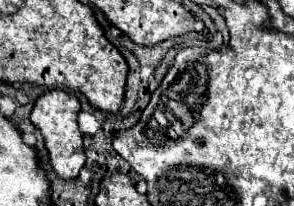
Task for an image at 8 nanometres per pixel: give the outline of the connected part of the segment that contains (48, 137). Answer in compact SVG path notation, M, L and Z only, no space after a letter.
M49 90L43 96L37 98L33 110L31 110L31 122L41 130L45 138L45 146L51 156L51 166L61 178L77 178L79 170L83 168L87 156L83 148L83 134L77 126L77 114L81 110L79 100L65 92L65 90Z

